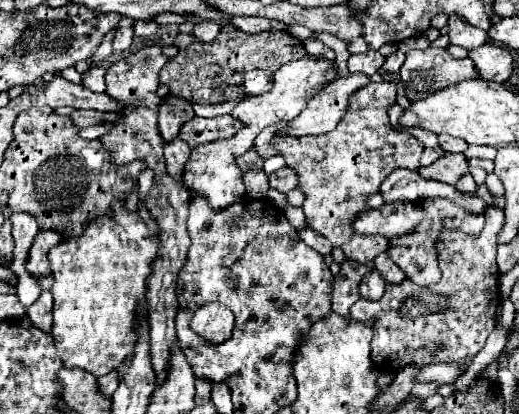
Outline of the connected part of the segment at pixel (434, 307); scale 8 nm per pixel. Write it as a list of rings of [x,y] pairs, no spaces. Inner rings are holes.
[[[491,208],[485,214],[485,228],[477,236],[467,236],[459,230],[443,230],[437,242],[439,268],[443,272],[439,284],[419,290],[411,280],[403,284],[387,284],[383,300],[357,300],[351,306],[351,318],[371,324],[381,334],[391,334],[391,354],[385,356],[373,350],[373,364],[385,370],[401,370],[409,364],[427,366],[431,362],[459,364],[461,374],[467,372],[477,352],[485,346],[489,332],[495,328],[499,312],[495,264],[495,234],[503,226],[503,212]]]

